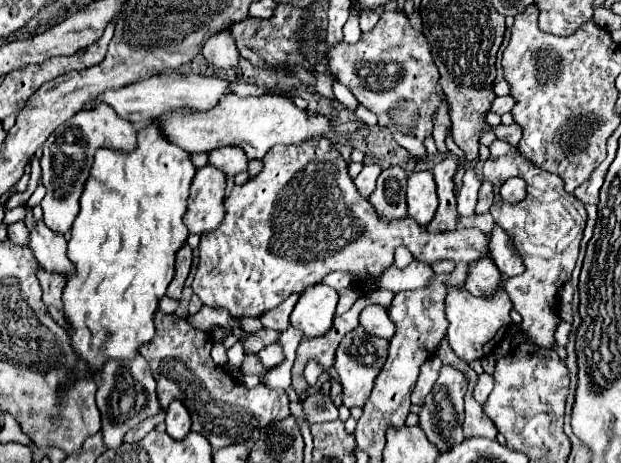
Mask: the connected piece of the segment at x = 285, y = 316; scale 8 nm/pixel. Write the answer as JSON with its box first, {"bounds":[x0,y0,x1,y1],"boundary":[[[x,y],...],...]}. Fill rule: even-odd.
{"bounds":[260,295,298,331],"boundary":[[[290,295],[290,297],[288,297],[284,303],[280,303],[276,309],[264,313],[264,315],[260,317],[262,325],[264,325],[266,329],[286,331],[286,329],[290,327],[290,313],[292,313],[296,301],[298,301],[298,295]]]}

